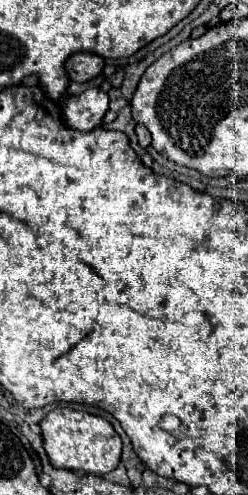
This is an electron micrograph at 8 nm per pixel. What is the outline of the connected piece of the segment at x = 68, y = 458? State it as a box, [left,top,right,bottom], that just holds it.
[39,408,121,476]

